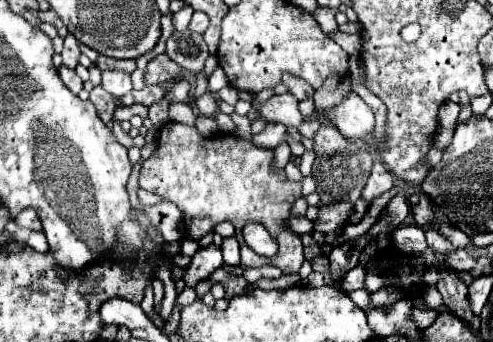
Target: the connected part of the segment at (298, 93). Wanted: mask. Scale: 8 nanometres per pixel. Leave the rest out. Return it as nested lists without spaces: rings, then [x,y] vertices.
[[[284,75],[284,83],[286,83],[286,87],[288,87],[288,93],[292,93],[298,101],[308,99],[308,97],[314,95],[314,89],[308,87],[308,83],[304,83],[302,79],[296,79],[296,77],[292,77],[292,75]]]

